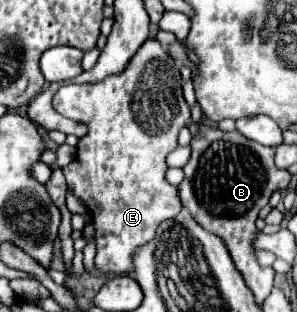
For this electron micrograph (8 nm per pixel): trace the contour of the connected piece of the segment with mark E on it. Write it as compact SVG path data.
M147 39L119 75L111 75L95 85L63 85L53 97L53 107L65 117L85 123L89 129L77 143L77 159L63 167L63 173L75 196L83 199L89 207L97 231L95 267L103 273L131 273L131 253L135 247L151 241L157 225L181 211L175 187L165 181L165 157L177 147L177 133L187 127L191 119L191 109L181 91L179 69L157 41Z

